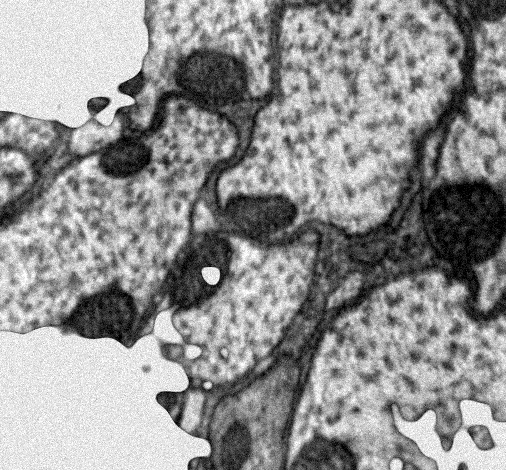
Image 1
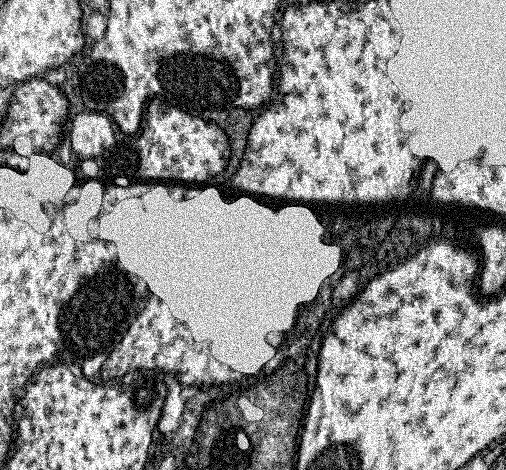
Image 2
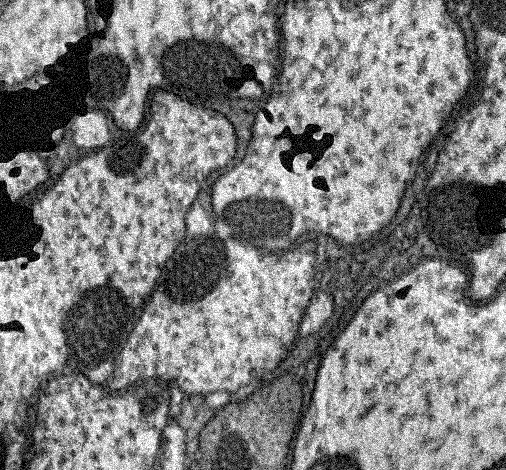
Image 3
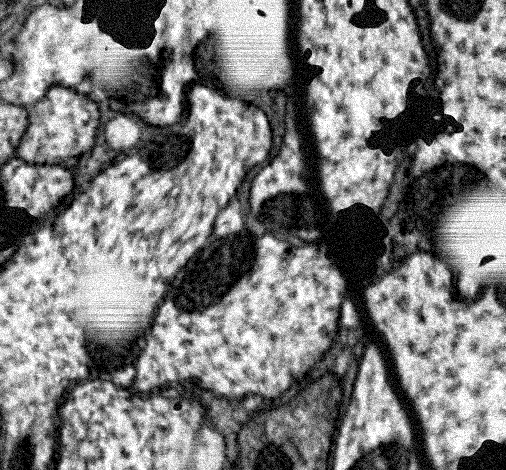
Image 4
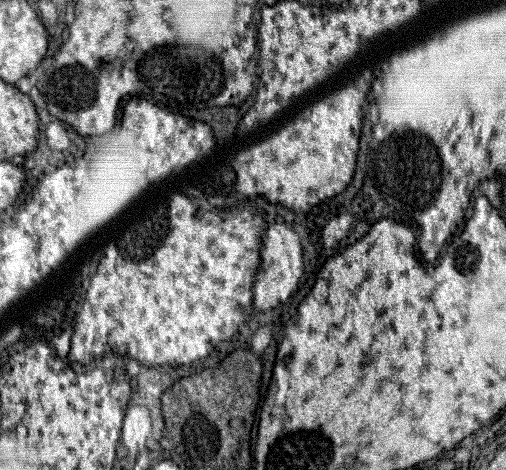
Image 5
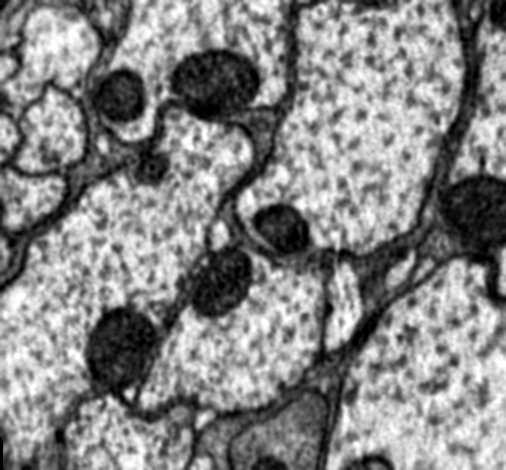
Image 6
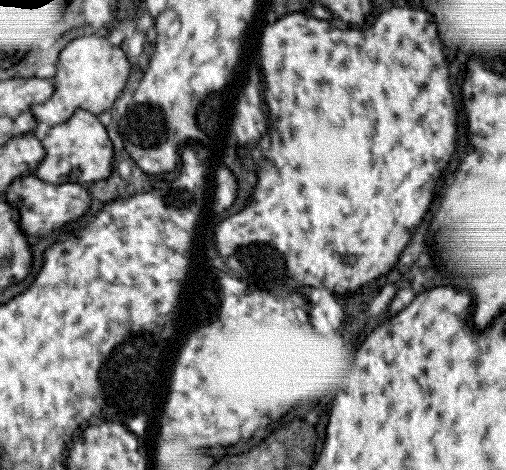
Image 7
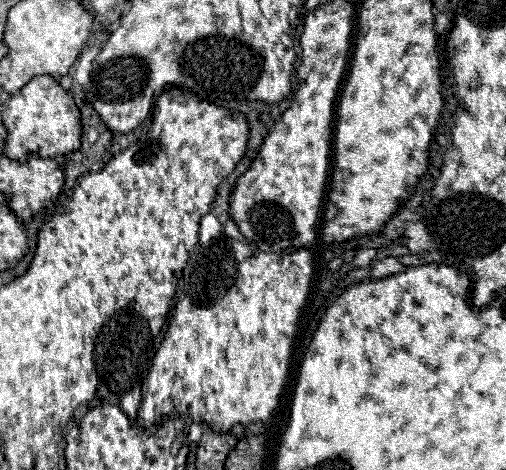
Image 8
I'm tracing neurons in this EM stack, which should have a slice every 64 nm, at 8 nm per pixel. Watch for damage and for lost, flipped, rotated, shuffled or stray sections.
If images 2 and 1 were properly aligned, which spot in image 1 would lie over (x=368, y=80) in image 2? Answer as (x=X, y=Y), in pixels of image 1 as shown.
(x=359, y=70)

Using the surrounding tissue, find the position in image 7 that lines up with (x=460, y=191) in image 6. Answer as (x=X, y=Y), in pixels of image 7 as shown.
(x=445, y=230)

